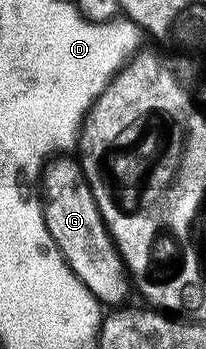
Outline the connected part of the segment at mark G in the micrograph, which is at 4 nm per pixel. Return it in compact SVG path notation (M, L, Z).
M69 154L50 159L39 181L39 188L43 193L45 225L55 246L69 264L69 269L85 283L87 290L91 290L93 297L101 301L102 305L124 305L121 303L128 298L129 288L131 292L131 277L125 270L117 244L99 214L95 194L91 194L91 186L85 180L80 163Z

